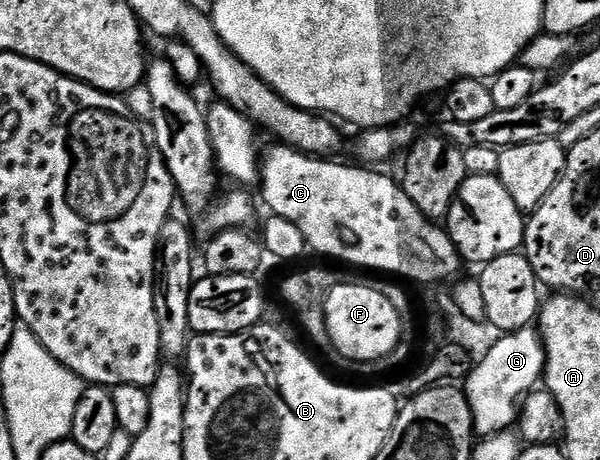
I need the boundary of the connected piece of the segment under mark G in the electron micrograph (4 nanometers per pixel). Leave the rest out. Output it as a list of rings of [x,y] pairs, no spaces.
[[[536,328],[521,329],[517,333],[502,335],[495,347],[487,355],[483,356],[470,368],[468,377],[463,381],[463,392],[467,403],[471,407],[473,416],[473,431],[478,438],[493,437],[497,433],[504,433],[510,428],[509,425],[518,420],[519,402],[525,394],[538,388],[543,377],[543,346],[540,332]]]

